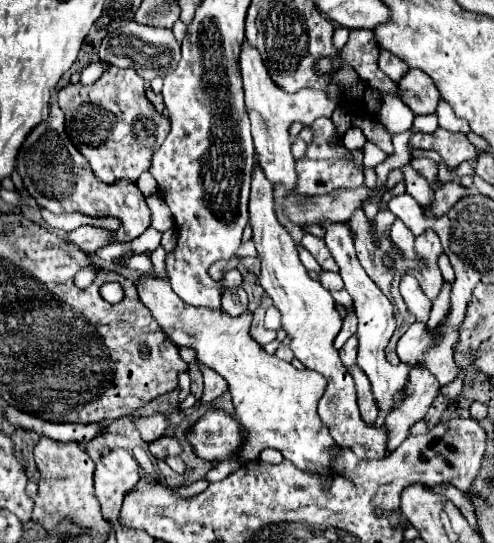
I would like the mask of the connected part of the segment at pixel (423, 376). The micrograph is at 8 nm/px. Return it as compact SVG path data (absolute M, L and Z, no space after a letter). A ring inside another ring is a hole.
M414 366L410 370L406 388L408 388L408 398L404 400L404 404L386 416L384 426L390 434L388 452L396 450L402 444L402 440L408 438L412 424L426 416L432 400L440 392L438 380L430 372L424 372L424 368L420 366Z

